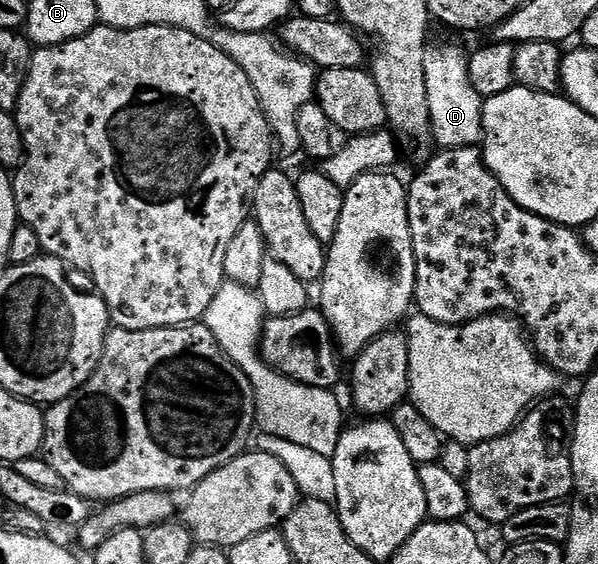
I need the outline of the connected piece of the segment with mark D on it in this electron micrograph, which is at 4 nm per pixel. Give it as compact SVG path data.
M443 44L440 48L428 47L425 54L425 90L429 94L429 118L431 119L431 135L440 149L474 148L483 142L483 101L484 97L473 90L469 82L467 56L459 48L451 44Z

